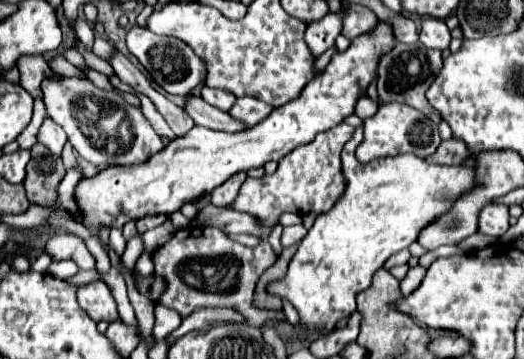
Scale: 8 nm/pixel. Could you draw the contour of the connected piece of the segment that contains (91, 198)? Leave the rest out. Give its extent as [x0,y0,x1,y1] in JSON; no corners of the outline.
[77,22,395,228]

